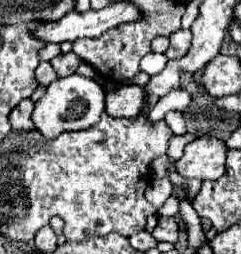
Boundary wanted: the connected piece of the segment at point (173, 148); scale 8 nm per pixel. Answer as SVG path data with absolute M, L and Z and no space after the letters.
M192 133L171 136L167 151L167 155L170 158L169 171L175 171L175 163L183 156L185 146L197 137L199 137L198 134Z

